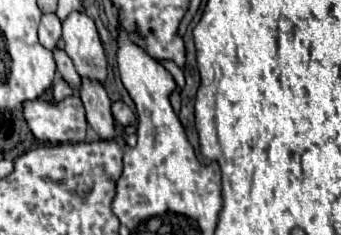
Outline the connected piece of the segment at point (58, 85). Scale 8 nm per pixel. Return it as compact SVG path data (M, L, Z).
M59 78L59 80L55 80L53 82L53 86L51 86L51 90L53 90L53 96L55 96L55 100L61 100L61 98L65 98L65 96L69 96L69 94L73 94L73 88L63 80L63 78Z

